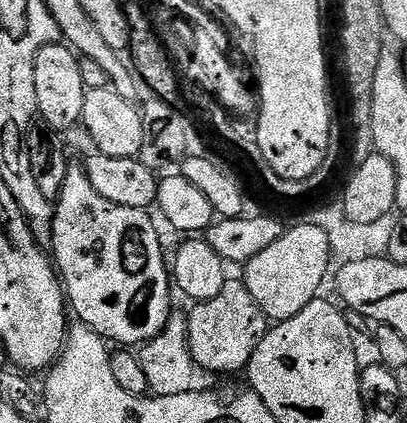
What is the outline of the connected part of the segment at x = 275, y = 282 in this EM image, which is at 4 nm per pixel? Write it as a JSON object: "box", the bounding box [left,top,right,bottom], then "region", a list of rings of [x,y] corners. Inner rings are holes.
{"box":[245,223,332,321],"region":[[[303,223],[300,227],[284,230],[283,235],[269,249],[257,253],[245,265],[245,282],[253,301],[261,305],[268,320],[282,321],[291,319],[307,303],[318,298],[320,287],[331,269],[332,257],[330,239],[320,224]]]}

